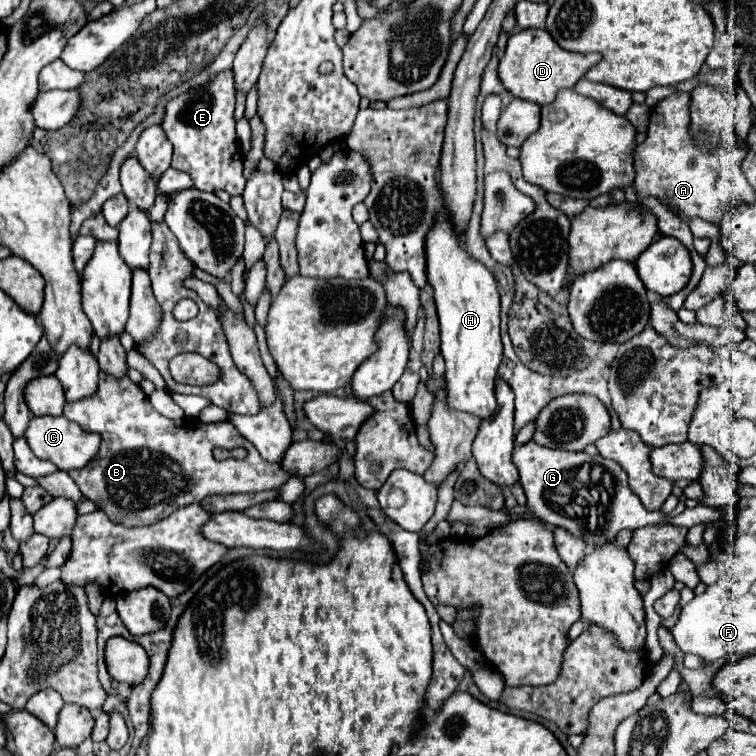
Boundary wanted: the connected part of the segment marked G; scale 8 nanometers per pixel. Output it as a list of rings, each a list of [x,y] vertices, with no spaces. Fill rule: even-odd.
[[[526,442],[514,448],[512,460],[520,472],[520,484],[526,494],[526,508],[540,522],[564,528],[576,538],[582,538],[588,546],[602,546],[612,542],[618,530],[636,530],[648,524],[676,524],[676,526],[694,526],[716,522],[724,518],[722,510],[710,510],[708,506],[686,508],[674,518],[666,518],[662,512],[648,512],[640,498],[630,490],[628,476],[614,460],[606,460],[600,454],[590,456],[586,452],[564,452],[538,446],[536,442]]]

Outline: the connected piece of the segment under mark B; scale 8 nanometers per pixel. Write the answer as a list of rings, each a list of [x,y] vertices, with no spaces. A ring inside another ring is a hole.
[[[100,372],[98,390],[90,398],[66,402],[64,416],[80,424],[86,432],[102,434],[102,446],[94,462],[68,474],[88,500],[124,526],[148,526],[178,506],[200,502],[212,494],[276,490],[290,478],[278,464],[266,462],[250,442],[238,438],[228,422],[204,424],[198,418],[170,420],[162,416],[128,376],[114,378]],[[238,446],[248,450],[244,460],[216,460],[212,456],[216,448],[234,450]]]

